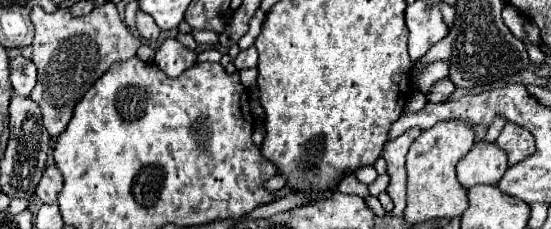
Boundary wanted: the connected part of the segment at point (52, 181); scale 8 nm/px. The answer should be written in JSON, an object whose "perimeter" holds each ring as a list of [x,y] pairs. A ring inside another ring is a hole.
{"perimeter":[[[48,166],[44,170],[44,176],[38,182],[34,194],[40,198],[40,202],[52,204],[52,202],[56,202],[56,196],[60,192],[60,188],[62,188],[62,176],[60,176],[58,168],[56,166]]]}

